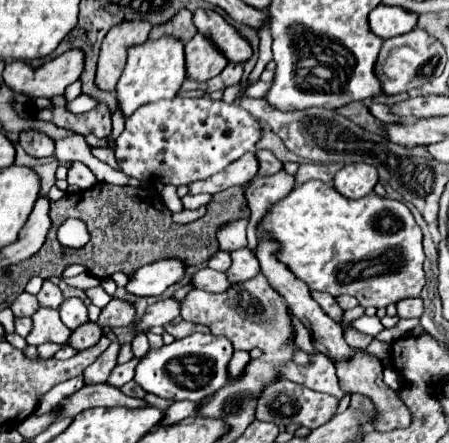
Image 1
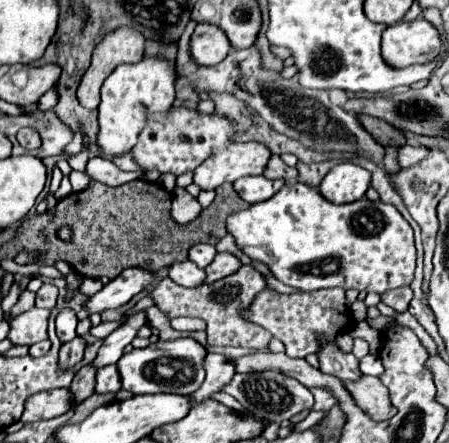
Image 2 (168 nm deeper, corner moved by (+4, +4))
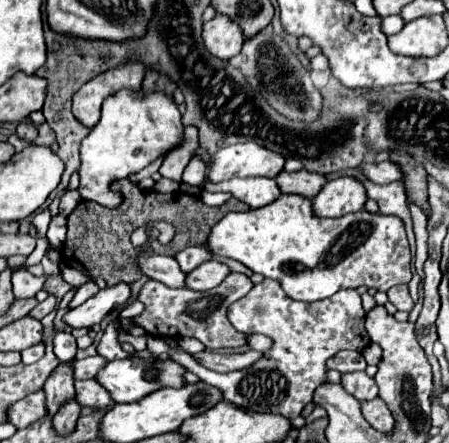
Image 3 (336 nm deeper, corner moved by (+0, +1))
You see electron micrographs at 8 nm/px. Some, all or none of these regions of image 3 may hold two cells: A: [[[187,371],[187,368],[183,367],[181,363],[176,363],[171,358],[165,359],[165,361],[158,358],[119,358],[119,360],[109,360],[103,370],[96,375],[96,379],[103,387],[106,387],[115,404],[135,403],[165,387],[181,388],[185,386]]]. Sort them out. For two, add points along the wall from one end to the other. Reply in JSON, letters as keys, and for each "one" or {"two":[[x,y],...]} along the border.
{"A":"one"}

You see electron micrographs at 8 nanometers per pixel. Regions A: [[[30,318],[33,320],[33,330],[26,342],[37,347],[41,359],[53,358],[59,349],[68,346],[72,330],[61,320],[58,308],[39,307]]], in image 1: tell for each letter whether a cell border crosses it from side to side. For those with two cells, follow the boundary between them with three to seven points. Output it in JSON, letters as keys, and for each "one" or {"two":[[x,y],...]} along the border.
{"A":{"two":[[67,343],[46,341],[37,347]]}}

